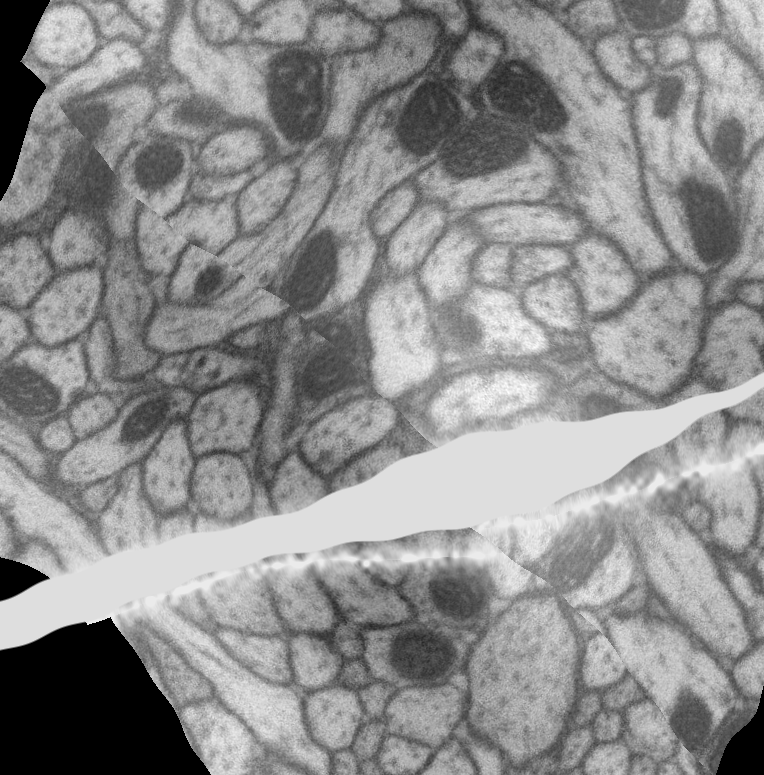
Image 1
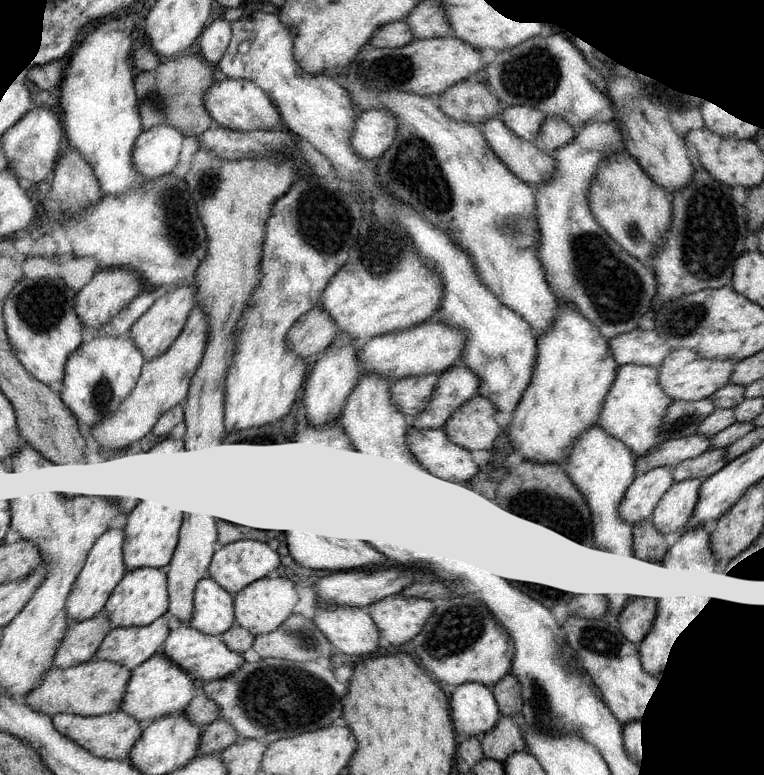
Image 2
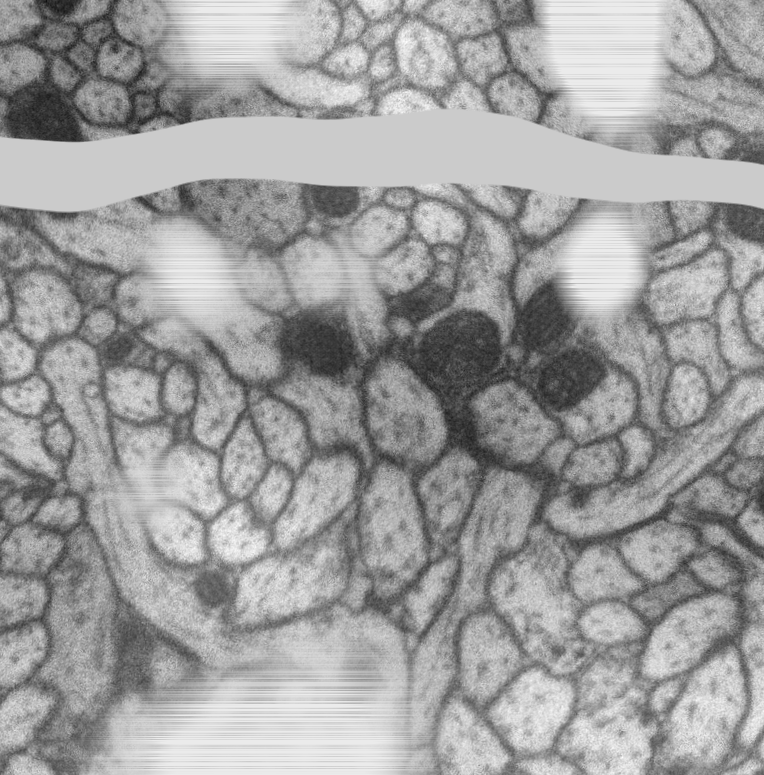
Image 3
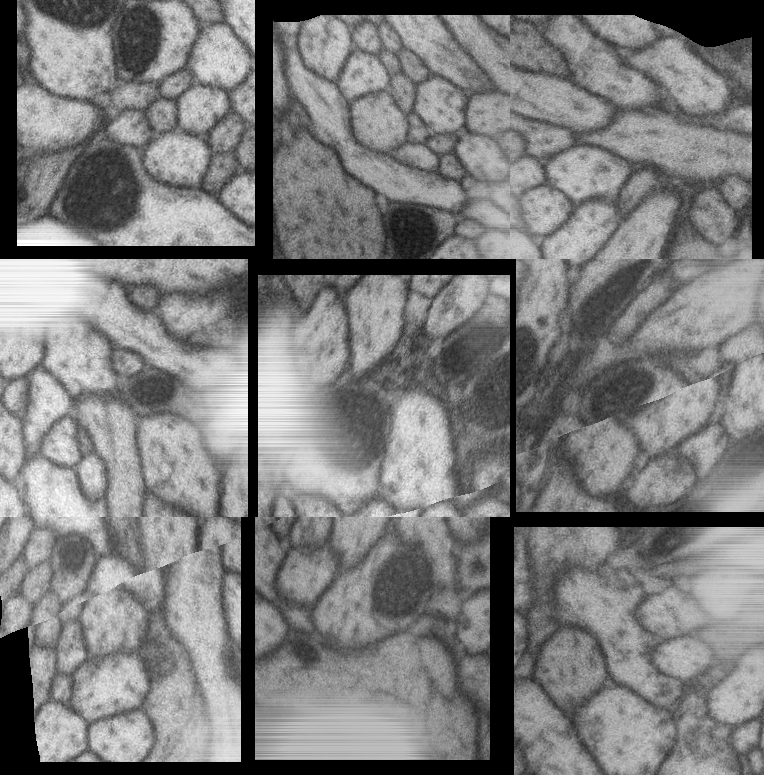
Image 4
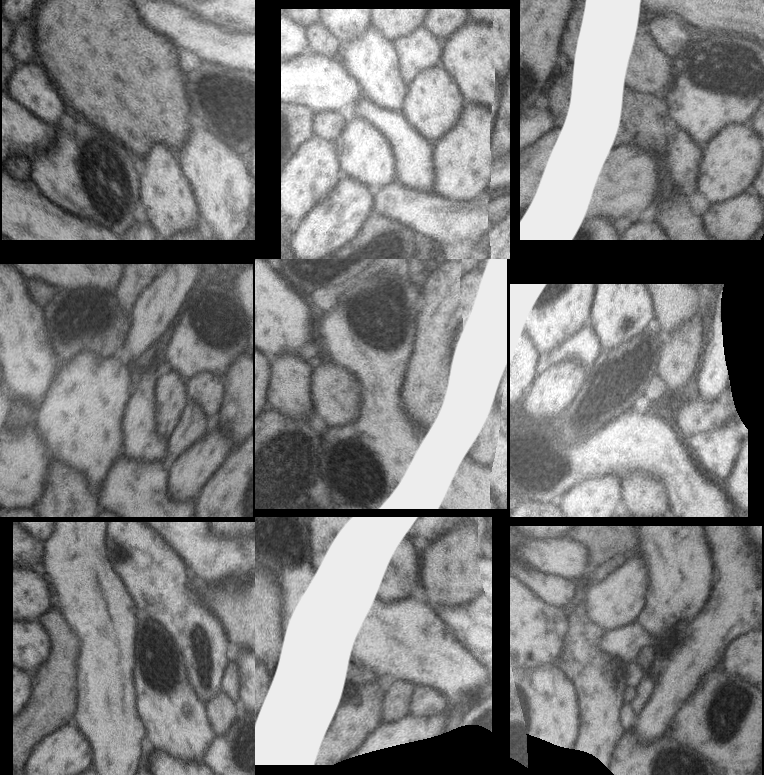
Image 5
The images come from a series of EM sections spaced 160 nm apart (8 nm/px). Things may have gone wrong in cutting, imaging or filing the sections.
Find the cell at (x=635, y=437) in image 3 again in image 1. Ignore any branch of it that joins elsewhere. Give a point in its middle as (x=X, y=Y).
(x=212, y=188)

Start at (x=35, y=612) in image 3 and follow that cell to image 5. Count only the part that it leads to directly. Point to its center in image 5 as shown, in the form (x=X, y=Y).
(x=21, y=595)

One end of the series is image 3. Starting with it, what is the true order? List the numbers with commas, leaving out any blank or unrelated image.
3, 4, 5, 1, 2

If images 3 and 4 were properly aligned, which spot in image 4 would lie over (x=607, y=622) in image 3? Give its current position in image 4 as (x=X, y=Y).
(x=701, y=656)

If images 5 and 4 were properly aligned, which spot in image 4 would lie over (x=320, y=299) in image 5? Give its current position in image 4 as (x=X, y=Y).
(x=456, y=401)

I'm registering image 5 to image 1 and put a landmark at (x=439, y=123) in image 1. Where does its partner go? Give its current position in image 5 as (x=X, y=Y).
(x=339, y=467)

